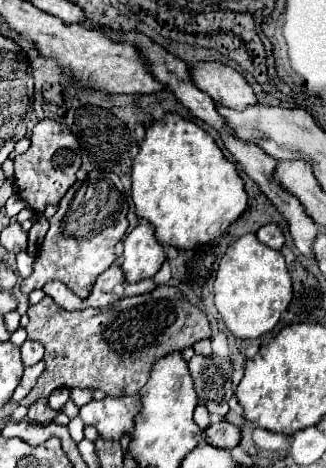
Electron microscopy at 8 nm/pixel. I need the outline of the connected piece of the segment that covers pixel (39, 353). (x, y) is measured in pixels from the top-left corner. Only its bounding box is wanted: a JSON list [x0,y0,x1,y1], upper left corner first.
[21,340,43,366]

